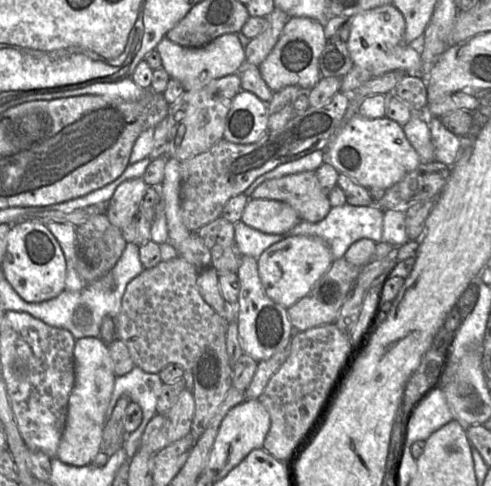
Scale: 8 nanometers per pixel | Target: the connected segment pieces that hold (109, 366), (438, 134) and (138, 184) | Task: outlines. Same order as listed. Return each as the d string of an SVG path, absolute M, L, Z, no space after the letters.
M85 337L76 340L74 367L75 382L70 394L65 428L56 458L68 465L86 466L92 464L95 456L101 451L105 414L116 379L108 344L100 337Z
M439 117L429 120L435 159L448 166L452 166L462 149L471 145L475 137L458 136L449 131L440 121Z
M143 177L122 182L106 204L106 215L112 225L120 230L139 214L140 204L149 185Z

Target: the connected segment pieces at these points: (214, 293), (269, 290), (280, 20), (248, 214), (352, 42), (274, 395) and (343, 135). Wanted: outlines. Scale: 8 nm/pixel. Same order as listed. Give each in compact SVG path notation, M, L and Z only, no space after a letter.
M211 266L200 271L197 286L201 296L221 317L229 321L236 318L239 306L231 305L223 298L219 288L219 273Z
M292 236L267 248L257 259L258 273L264 290L274 302L289 308L307 295L328 271L334 259L328 245L310 236Z
M275 8L265 18L266 24L262 32L250 39L245 47L246 63L259 66L265 60L278 42L290 17L282 10Z
M250 198L241 221L266 234L284 234L300 221L296 210L286 202Z
M392 3L350 17L350 34L346 43L354 65L367 68L373 77L393 70L422 77L421 56L411 44L405 43L405 30L405 19Z
M334 323L294 332L290 348L290 355L258 398L271 419L263 448L285 464L293 458L318 420L328 394L353 353L349 336Z
M357 114L339 127L325 150L325 163L366 188L387 190L416 169L421 159L399 123L386 116L366 118Z

